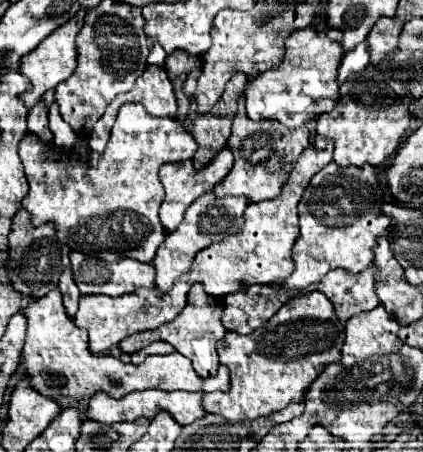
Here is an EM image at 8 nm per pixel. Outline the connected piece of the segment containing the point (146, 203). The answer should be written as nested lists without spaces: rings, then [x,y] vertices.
[[[124,104],[106,150],[102,154],[92,152],[90,166],[80,164],[72,150],[68,150],[60,162],[42,158],[40,154],[44,150],[54,152],[52,146],[42,144],[34,134],[28,134],[18,148],[30,184],[22,208],[30,212],[32,224],[54,222],[58,238],[64,244],[104,262],[116,262],[120,258],[152,262],[156,248],[166,238],[158,216],[158,208],[164,200],[158,170],[164,162],[182,162],[194,156],[196,142],[192,134],[174,118],[156,118],[140,104]]]

